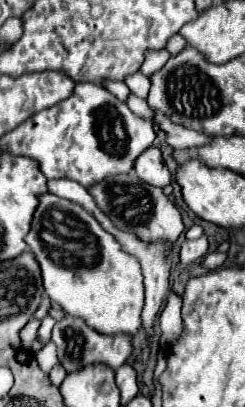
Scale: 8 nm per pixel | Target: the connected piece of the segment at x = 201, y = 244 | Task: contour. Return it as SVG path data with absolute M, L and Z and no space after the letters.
M199 237L195 241L183 241L181 243L181 263L191 265L193 261L201 259L207 253L207 237Z

